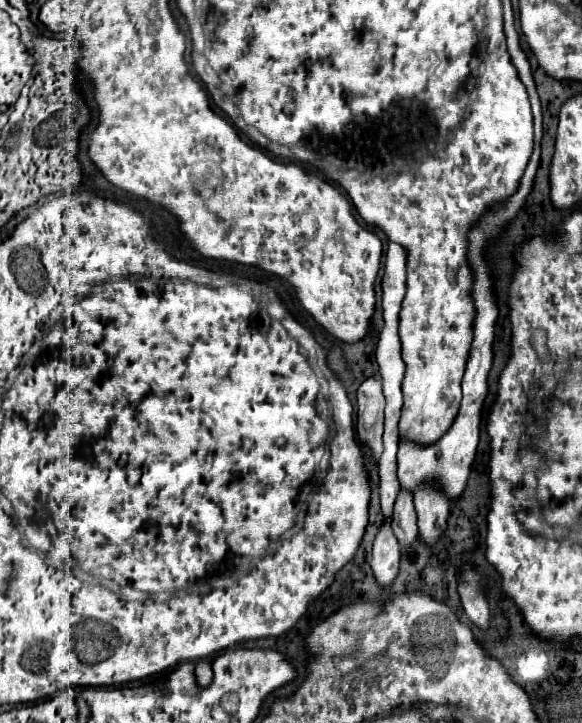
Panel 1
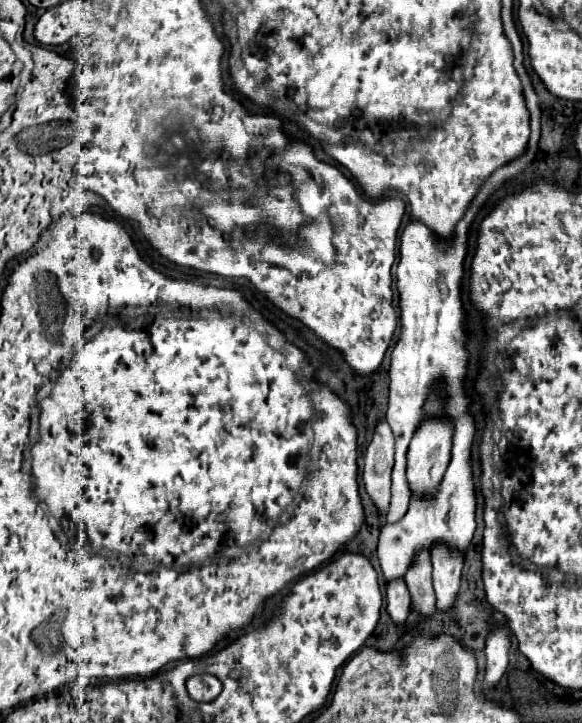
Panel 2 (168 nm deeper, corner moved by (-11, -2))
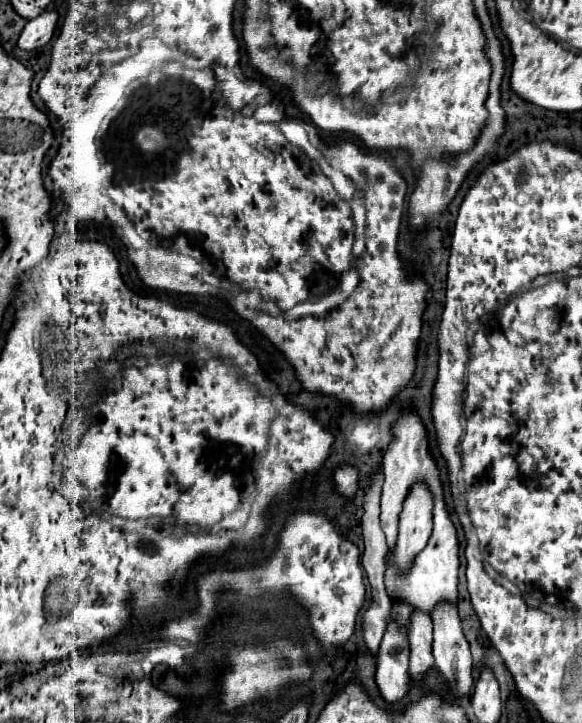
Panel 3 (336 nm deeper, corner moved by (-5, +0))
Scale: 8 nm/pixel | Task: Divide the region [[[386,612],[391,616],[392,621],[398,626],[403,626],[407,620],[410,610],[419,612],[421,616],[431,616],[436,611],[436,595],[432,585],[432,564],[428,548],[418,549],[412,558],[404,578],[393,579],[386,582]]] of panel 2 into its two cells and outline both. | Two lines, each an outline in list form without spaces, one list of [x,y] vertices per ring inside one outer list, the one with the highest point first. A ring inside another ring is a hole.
[[[428,548],[418,549],[404,575],[411,595],[411,609],[421,616],[431,616],[436,611],[436,595],[432,585],[432,564]]]
[[[404,578],[386,582],[386,612],[398,626],[403,626],[411,610],[412,600]]]

